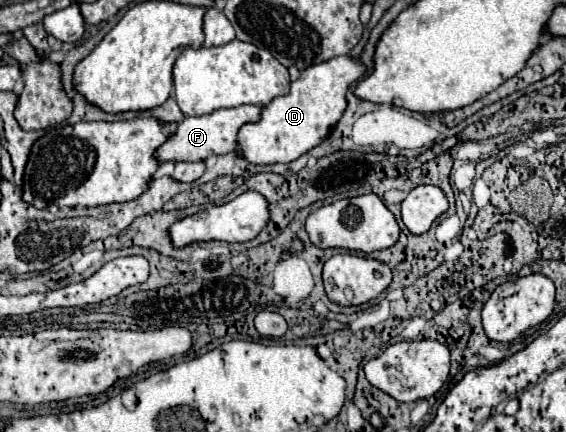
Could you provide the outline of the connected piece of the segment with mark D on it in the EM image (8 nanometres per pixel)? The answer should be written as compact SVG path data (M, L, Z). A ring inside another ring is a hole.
M348 55L306 67L302 75L292 83L288 95L272 99L262 107L258 121L250 121L240 127L236 153L254 165L292 163L330 135L346 109L348 87L358 81L364 71L366 67Z

